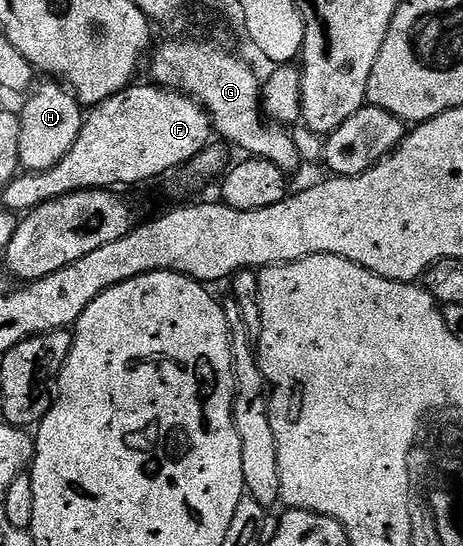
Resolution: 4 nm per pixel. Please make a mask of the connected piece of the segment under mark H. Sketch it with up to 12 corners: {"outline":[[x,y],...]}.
{"outline":[[64,84],[24,98],[21,169],[55,167],[79,139],[81,102]]}

